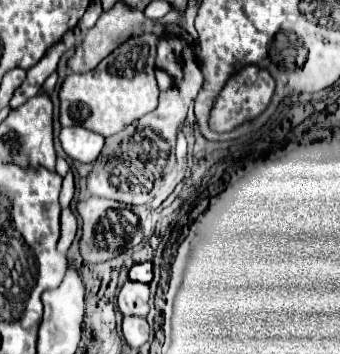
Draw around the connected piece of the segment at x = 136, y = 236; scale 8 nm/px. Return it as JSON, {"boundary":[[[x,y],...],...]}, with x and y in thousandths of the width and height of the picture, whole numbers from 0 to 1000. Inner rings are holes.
{"boundary":[[[265,556],[253,568],[229,568],[229,607],[241,613],[241,669],[235,669],[235,720],[253,743],[300,743],[347,726],[376,698],[400,698],[424,675],[424,653],[394,619],[394,596],[371,573],[347,573],[329,562]]]}

